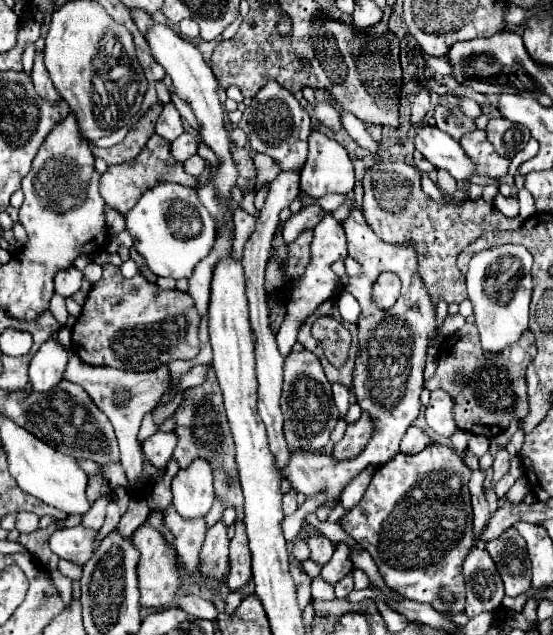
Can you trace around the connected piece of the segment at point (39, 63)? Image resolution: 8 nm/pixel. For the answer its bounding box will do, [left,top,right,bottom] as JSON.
[30,52,60,102]

